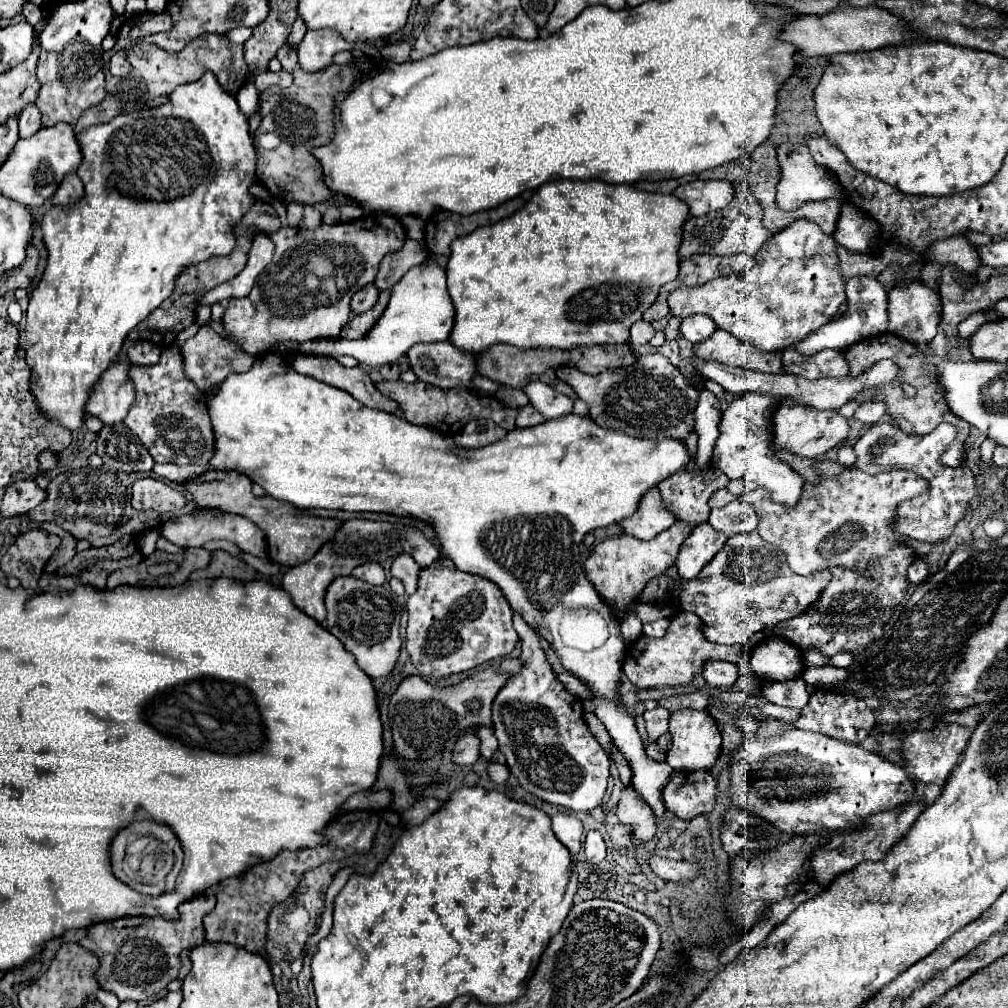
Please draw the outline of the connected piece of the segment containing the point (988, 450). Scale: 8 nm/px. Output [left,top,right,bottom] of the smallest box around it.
[980,438,998,466]

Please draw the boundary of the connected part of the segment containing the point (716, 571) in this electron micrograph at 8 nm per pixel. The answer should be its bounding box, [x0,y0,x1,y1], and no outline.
[638,532,830,644]

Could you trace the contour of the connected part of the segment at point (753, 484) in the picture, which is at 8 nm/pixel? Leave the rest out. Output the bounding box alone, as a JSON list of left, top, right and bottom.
[710,392,804,506]

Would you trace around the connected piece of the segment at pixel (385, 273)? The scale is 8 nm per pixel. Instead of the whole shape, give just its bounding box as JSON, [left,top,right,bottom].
[374,238,426,290]

